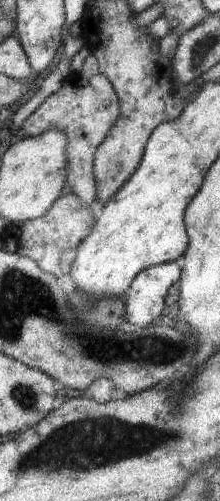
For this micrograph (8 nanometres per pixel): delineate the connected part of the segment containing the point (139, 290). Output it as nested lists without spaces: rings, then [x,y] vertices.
[[[173,262],[158,264],[137,273],[126,291],[128,321],[134,325],[146,325],[154,321],[164,305],[168,287],[180,277]]]

